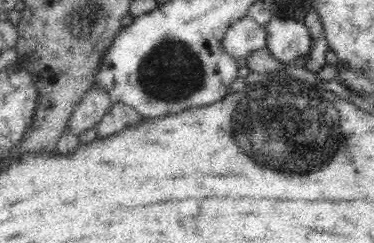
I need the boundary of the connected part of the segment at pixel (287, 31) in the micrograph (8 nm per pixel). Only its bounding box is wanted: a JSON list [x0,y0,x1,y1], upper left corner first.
[265,16,311,65]

